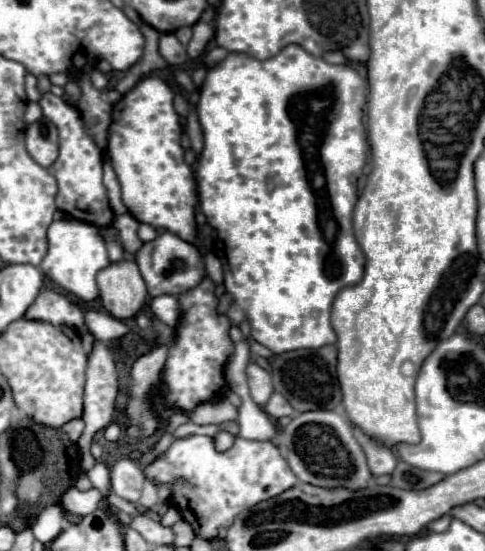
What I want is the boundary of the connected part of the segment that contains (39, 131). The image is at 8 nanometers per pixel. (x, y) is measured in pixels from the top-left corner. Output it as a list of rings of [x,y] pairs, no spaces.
[[[40,118],[26,130],[26,150],[34,162],[48,168],[58,154],[58,132],[52,122]]]

